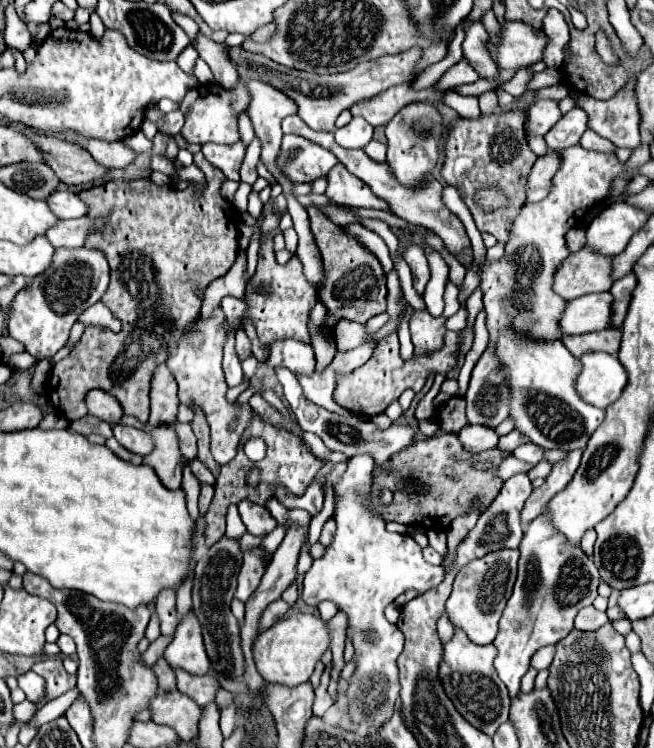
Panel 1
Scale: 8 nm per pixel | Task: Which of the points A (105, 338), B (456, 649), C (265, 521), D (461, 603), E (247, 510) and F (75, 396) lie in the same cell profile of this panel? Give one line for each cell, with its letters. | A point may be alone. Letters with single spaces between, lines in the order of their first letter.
A F
B
C E
D

